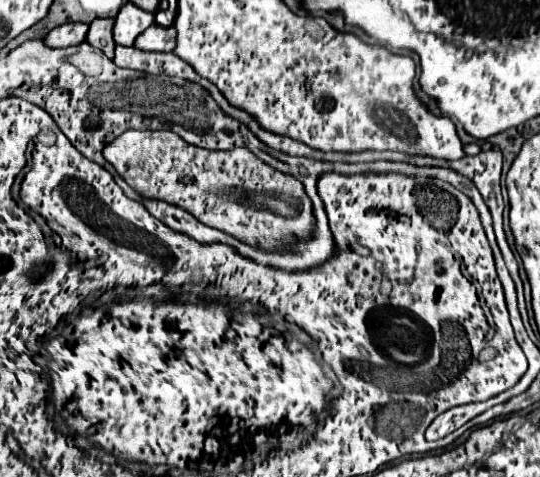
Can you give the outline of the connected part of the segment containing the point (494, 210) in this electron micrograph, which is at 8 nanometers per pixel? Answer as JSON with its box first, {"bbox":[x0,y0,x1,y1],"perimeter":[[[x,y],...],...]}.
{"bbox":[447,150,523,310],"perimeter":[[[499,150],[479,152],[477,156],[465,156],[465,158],[461,158],[461,160],[447,162],[447,168],[455,170],[455,172],[461,172],[463,176],[467,176],[467,178],[477,186],[477,190],[481,192],[485,204],[489,206],[491,216],[493,216],[493,230],[495,230],[495,236],[497,236],[497,244],[499,244],[499,248],[501,248],[503,260],[505,260],[505,264],[507,264],[507,270],[509,270],[509,274],[511,274],[513,282],[515,282],[517,296],[519,296],[519,306],[521,306],[521,310],[523,310],[523,284],[521,284],[521,278],[519,278],[519,272],[517,272],[519,266],[517,266],[517,260],[515,260],[515,256],[513,256],[513,252],[511,252],[507,240],[505,240],[505,234],[503,234],[503,198],[501,198],[501,186],[499,186],[499,184],[501,184],[501,182],[499,182],[499,180],[501,180],[501,166],[503,166],[503,156],[501,156]]]}

